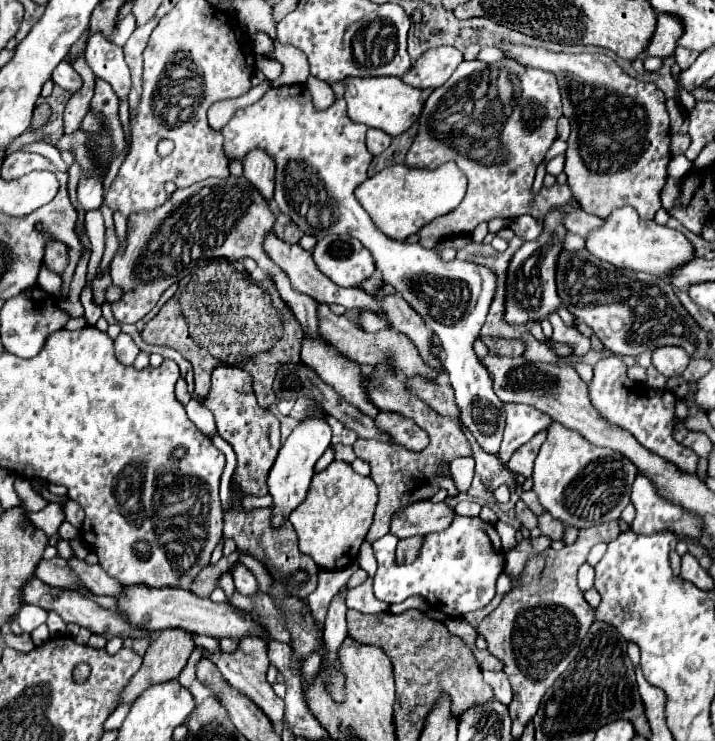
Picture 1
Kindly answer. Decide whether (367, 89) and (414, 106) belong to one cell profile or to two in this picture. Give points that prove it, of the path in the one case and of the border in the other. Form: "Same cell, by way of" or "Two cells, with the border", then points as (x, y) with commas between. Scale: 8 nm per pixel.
Same cell, by way of (400, 103)

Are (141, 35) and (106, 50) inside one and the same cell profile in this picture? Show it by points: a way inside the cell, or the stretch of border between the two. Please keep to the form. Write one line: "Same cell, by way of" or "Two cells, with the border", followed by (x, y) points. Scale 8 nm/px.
Two cells, with the border (123, 47), (124, 59), (127, 63), (127, 66), (129, 67), (132, 80), (128, 99)

